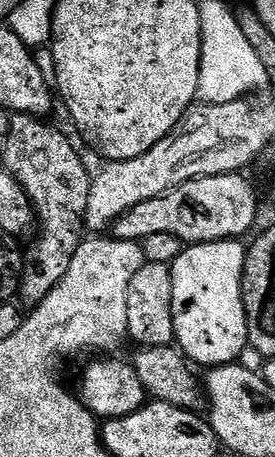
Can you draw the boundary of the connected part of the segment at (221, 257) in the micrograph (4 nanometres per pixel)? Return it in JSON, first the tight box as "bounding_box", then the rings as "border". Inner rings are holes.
{"bounding_box":[170,239,249,369],"border":[[[236,239],[195,243],[183,246],[180,257],[170,264],[174,343],[191,364],[199,363],[203,369],[237,364],[240,353],[244,353],[249,344],[248,317],[242,300],[242,274],[247,250],[247,244]]]}

